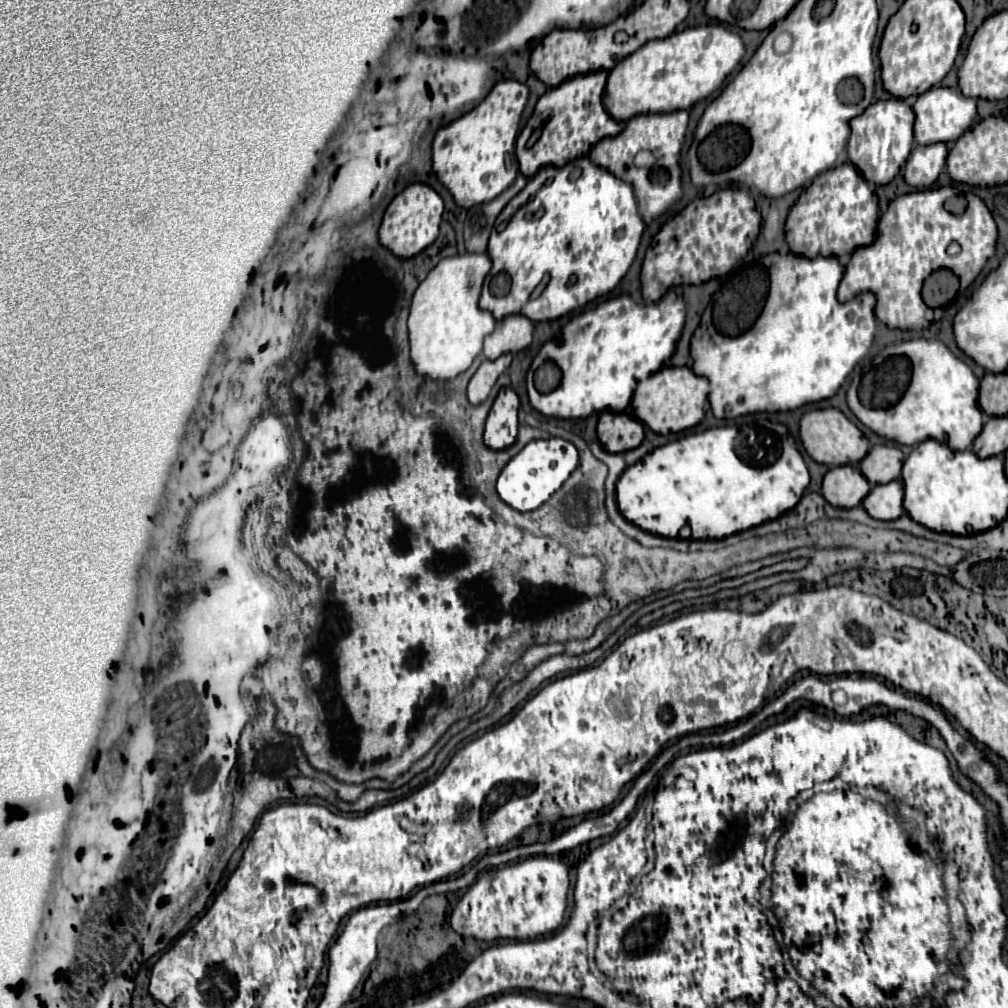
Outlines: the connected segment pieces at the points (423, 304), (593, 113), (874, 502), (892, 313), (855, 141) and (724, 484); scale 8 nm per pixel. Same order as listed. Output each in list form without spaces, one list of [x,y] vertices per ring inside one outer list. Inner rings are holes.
[[[464,254],[444,258],[430,270],[424,282],[414,292],[408,330],[410,356],[418,374],[434,380],[456,378],[466,372],[474,358],[482,352],[484,338],[494,330],[496,320],[490,312],[478,308],[482,282],[490,272],[488,254]]]
[[[606,70],[570,78],[550,88],[538,100],[532,118],[528,120],[528,124],[516,140],[516,158],[520,164],[520,172],[526,178],[532,178],[536,170],[542,166],[566,166],[566,162],[586,156],[596,142],[600,142],[606,136],[614,136],[622,130],[622,124],[610,118],[602,104],[606,78]]]
[[[892,480],[888,484],[874,486],[864,498],[862,506],[876,520],[896,520],[904,514],[902,508],[902,482]]]
[[[945,186],[904,194],[890,202],[888,212],[878,222],[876,240],[852,254],[838,288],[838,300],[846,302],[856,294],[874,292],[878,298],[876,318],[880,322],[890,328],[922,330],[930,324],[930,310],[922,300],[922,284],[934,270],[954,270],[960,281],[959,292],[965,292],[994,254],[998,232],[990,210],[978,196],[965,195],[967,208],[960,216],[944,210],[944,202],[950,196],[952,188]],[[950,242],[958,242],[962,252],[948,256],[946,246]]]
[[[888,98],[870,104],[858,118],[850,120],[852,134],[848,139],[848,158],[868,182],[888,184],[910,156],[913,146],[913,109],[902,98]]]
[[[760,420],[750,424],[708,428],[666,446],[658,446],[654,452],[624,470],[616,486],[616,498],[622,516],[646,532],[676,538],[678,530],[688,524],[694,540],[716,540],[774,520],[792,510],[802,498],[808,482],[808,468],[788,428],[780,422]]]

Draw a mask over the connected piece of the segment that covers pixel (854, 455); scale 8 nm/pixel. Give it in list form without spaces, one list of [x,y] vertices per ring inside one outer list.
[[[822,408],[810,410],[800,420],[800,438],[806,452],[820,464],[826,466],[842,466],[842,464],[856,464],[868,454],[868,440],[862,430],[852,424],[838,408]]]

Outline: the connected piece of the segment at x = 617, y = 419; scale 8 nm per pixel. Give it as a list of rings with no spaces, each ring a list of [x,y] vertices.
[[[604,412],[598,420],[598,440],[608,452],[622,454],[640,446],[644,440],[644,426],[628,414]]]

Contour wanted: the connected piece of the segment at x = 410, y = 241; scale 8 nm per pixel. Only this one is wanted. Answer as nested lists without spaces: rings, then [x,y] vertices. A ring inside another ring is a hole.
[[[410,184],[404,192],[400,192],[386,208],[384,220],[380,226],[380,242],[398,258],[412,258],[428,248],[436,236],[442,220],[444,202],[442,198],[426,184]]]

